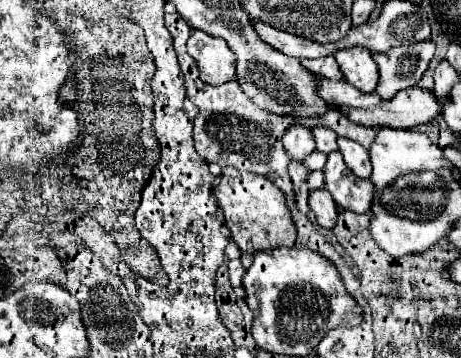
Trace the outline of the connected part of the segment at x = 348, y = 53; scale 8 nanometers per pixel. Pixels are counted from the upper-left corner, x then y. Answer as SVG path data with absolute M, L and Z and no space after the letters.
M341 49L333 55L339 63L343 79L363 93L371 93L377 87L379 73L369 49Z

